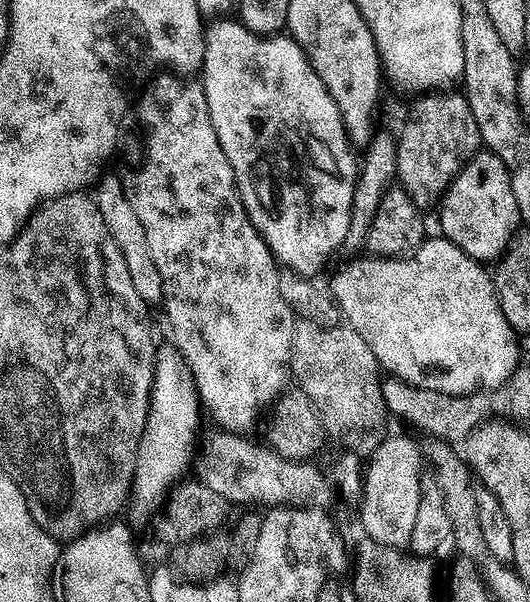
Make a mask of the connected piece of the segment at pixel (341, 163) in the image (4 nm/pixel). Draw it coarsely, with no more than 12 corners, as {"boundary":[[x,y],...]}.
{"boundary":[[224,16],[202,81],[281,267],[345,245],[358,154],[291,36]]}

